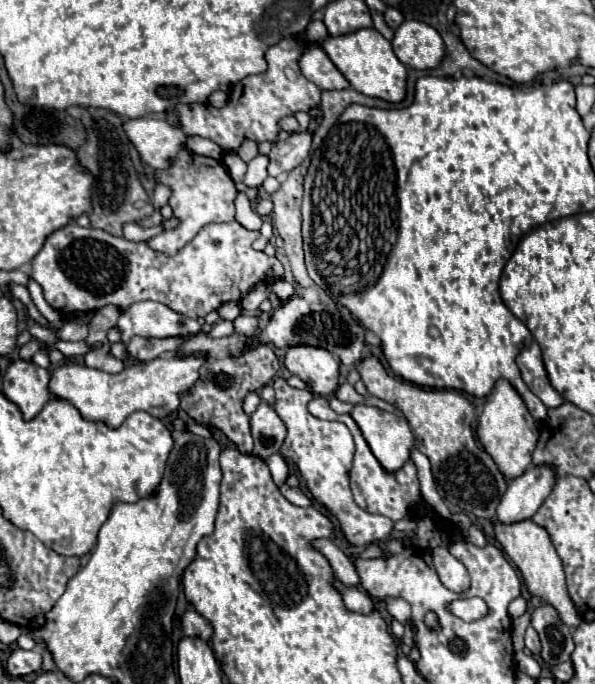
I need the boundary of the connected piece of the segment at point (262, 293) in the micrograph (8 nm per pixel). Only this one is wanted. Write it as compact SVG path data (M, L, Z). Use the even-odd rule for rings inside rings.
M260 284L258 288L252 288L252 292L242 300L244 306L250 306L252 310L256 310L260 306L262 300L266 300L270 294L270 286L268 284Z

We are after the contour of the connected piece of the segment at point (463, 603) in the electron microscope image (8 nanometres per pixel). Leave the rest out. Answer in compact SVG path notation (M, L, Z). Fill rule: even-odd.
M479 597L455 600L450 603L449 608L452 614L466 620L466 622L480 620L480 618L484 618L488 614L488 606Z

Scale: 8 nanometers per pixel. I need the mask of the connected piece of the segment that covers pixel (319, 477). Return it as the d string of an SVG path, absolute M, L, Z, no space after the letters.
M276 378L274 390L276 390L274 410L288 428L288 436L282 444L280 456L298 468L312 498L336 516L336 520L340 522L344 540L348 544L368 546L372 542L388 540L392 536L394 522L386 516L364 512L362 508L354 504L354 498L350 496L348 472L350 472L350 460L354 456L354 440L350 436L350 430L340 422L326 422L312 416L308 412L308 402L314 398L314 394L308 388L298 390L298 388L288 386L284 378Z

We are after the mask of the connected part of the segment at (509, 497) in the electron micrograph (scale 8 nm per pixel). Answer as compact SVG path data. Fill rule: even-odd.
M528 468L522 476L508 484L508 490L500 498L496 518L500 524L514 524L528 520L542 506L546 496L552 492L556 480L550 468Z

